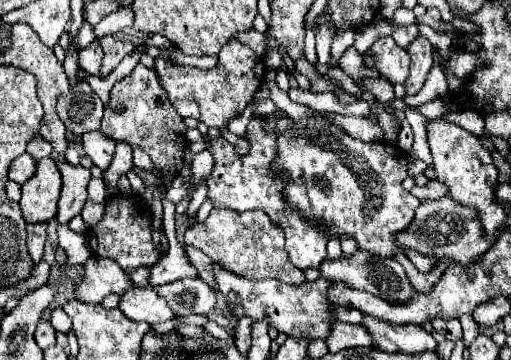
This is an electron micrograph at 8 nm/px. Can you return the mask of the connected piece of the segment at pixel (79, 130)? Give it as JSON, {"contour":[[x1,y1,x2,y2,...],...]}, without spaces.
{"contour":[[81,81,69,93,57,97,57,115,67,131,83,135,99,129,103,117,103,101,87,81]]}

